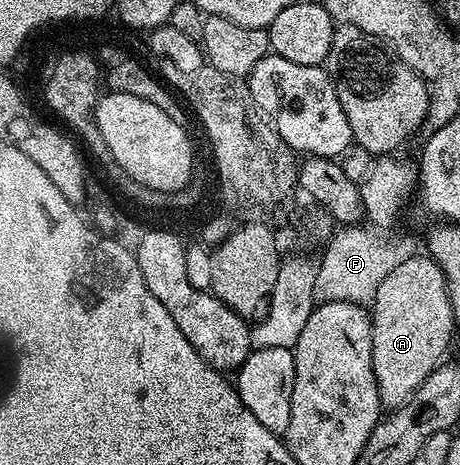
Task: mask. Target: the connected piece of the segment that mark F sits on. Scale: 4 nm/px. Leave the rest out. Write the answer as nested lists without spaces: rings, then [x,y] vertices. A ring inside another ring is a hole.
[[[364,224],[355,226],[341,225],[323,247],[324,255],[320,258],[320,267],[315,267],[315,301],[321,302],[358,302],[371,303],[378,292],[378,284],[386,280],[388,266],[400,258],[400,250],[391,248],[391,241],[384,239],[379,229],[369,228]]]

